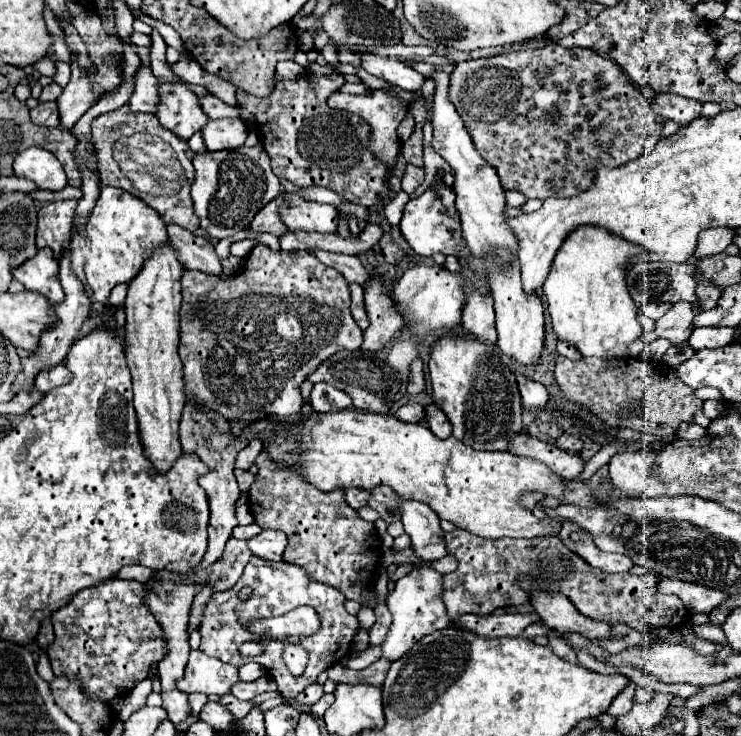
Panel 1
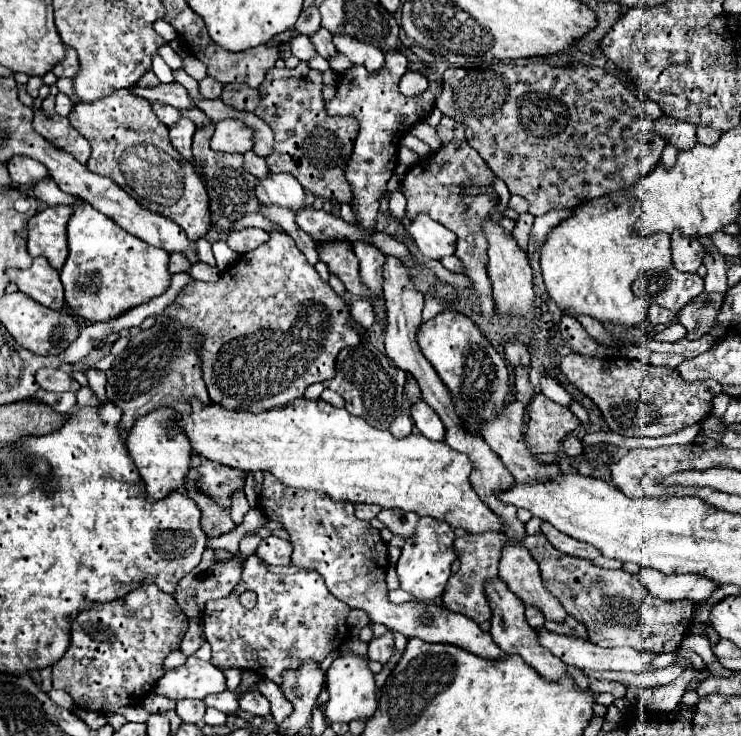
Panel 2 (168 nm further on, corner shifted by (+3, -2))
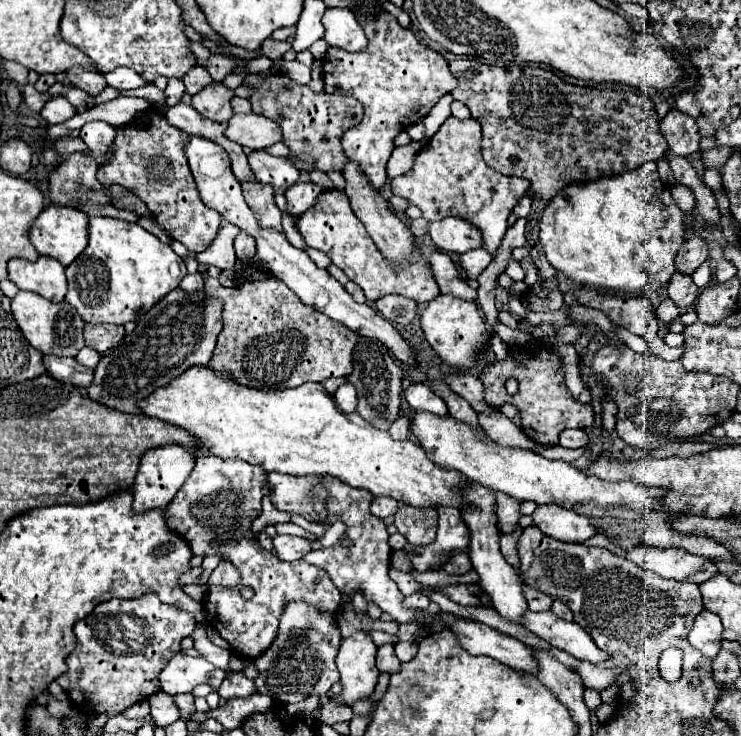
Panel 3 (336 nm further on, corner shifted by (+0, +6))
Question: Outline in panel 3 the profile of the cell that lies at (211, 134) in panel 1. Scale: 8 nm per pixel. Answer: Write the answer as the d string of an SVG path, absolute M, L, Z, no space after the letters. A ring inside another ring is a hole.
M234 114L226 128L226 138L250 150L262 150L280 142L282 130L278 130L276 122L258 114Z

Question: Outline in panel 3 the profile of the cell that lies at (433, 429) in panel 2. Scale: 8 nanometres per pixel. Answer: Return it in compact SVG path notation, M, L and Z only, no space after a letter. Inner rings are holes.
M410 384L404 390L404 398L410 404L410 408L414 410L424 410L424 412L432 412L436 416L446 416L448 408L444 404L442 398L438 398L430 386L426 384Z

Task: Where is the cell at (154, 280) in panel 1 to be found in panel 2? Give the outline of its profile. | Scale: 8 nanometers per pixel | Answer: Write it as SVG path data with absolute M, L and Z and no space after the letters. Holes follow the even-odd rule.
M159 406L151 410L149 414L135 420L135 426L131 428L127 436L127 450L147 486L147 498L151 502L161 500L169 492L183 486L183 478L189 470L189 454L191 444L187 436L177 426L177 412L169 406Z

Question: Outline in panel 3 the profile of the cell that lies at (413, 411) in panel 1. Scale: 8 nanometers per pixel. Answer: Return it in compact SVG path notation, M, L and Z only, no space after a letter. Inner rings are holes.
M398 418L392 428L388 430L388 434L394 438L394 440L406 440L408 438L408 432L410 432L410 420L408 418Z

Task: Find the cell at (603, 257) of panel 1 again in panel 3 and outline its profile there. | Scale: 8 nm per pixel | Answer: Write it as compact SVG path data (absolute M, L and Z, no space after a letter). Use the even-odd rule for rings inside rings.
M646 162L636 170L614 178L598 178L598 182L582 182L560 190L542 214L540 244L548 262L578 284L618 294L640 294L650 290L652 276L670 278L676 272L674 258L684 242L682 220L684 212L674 204L670 188L664 188L658 178L656 162Z

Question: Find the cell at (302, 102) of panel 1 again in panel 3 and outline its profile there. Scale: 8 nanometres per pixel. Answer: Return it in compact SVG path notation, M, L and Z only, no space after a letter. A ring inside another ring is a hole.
M250 74L244 80L246 84L254 84L256 92L250 96L250 104L252 104L252 112L254 114L262 114L270 120L274 120L282 132L284 132L284 144L290 148L292 156L290 160L294 162L294 166L298 166L298 170L342 170L346 164L346 154L340 146L340 138L342 134L356 126L362 116L362 104L350 96L342 96L342 94L314 94L308 86L300 86L294 80L290 80L284 74L272 74L266 80L262 80L258 74ZM300 154L310 154L316 160L316 166L308 166L302 160L298 160L296 156Z

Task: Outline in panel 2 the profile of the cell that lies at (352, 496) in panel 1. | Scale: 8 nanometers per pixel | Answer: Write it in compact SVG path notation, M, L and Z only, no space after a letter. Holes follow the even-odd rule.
M355 504L355 514L357 514L357 518L361 518L361 520L371 520L371 518L375 518L379 510L381 510L381 506L375 506L375 504Z

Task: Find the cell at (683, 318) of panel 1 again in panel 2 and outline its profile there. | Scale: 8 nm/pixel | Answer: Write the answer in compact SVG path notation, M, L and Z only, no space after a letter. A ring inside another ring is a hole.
M701 294L703 298L695 298L677 312L677 322L687 328L687 340L695 340L717 324L715 316L723 304L723 294Z

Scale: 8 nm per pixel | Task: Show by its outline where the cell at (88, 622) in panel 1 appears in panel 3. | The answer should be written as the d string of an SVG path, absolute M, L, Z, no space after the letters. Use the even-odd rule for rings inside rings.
M146 594L136 600L114 598L102 602L94 608L92 614L88 614L84 620L76 624L74 630L76 630L78 644L74 652L66 658L68 672L60 676L56 682L66 690L66 694L76 706L86 708L94 714L116 716L126 708L130 708L132 704L136 704L138 700L144 700L160 690L158 674L162 672L162 666L166 666L166 662L170 662L170 658L180 652L180 640L190 636L194 626L196 620L190 612L160 602L156 594Z

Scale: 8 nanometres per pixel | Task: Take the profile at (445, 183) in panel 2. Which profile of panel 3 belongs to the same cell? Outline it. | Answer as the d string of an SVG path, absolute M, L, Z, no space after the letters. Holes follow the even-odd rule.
M450 116L430 142L418 152L414 168L398 178L392 178L392 194L410 200L422 210L428 222L447 216L458 216L482 230L484 244L490 254L496 254L500 240L508 228L508 216L522 196L526 196L530 182L524 178L502 176L482 160L482 130L474 118L458 120Z

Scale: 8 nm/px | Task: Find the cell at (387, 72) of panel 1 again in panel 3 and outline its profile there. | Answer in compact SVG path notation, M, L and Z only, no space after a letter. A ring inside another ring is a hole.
M326 8L322 16L324 24L324 40L330 46L344 48L348 52L358 52L368 46L368 38L364 36L362 26L356 22L350 10L342 8Z

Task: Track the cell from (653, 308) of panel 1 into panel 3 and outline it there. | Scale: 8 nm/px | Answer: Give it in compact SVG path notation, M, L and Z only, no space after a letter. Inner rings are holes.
M666 298L666 300L656 308L656 316L658 316L658 320L660 320L662 324L670 324L670 322L674 322L674 320L680 316L680 308L678 308L670 298Z

